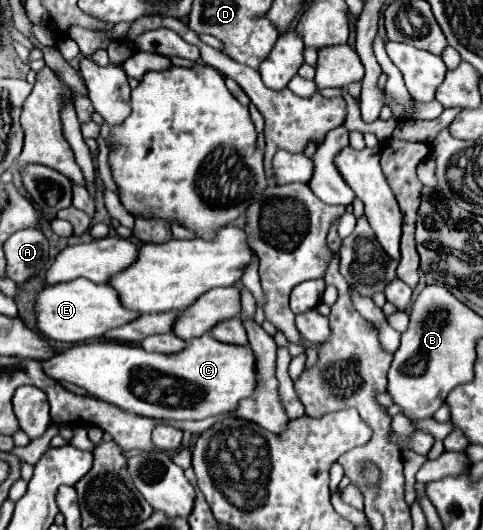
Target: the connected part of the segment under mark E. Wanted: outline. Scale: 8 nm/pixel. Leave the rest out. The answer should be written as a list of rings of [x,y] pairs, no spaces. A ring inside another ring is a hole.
[[[76,278],[72,282],[42,288],[34,302],[34,314],[36,314],[36,328],[44,336],[48,336],[50,340],[70,344],[100,338],[106,330],[132,322],[132,318],[138,316],[136,312],[128,312],[120,306],[118,294],[108,284],[94,284],[86,278]]]

